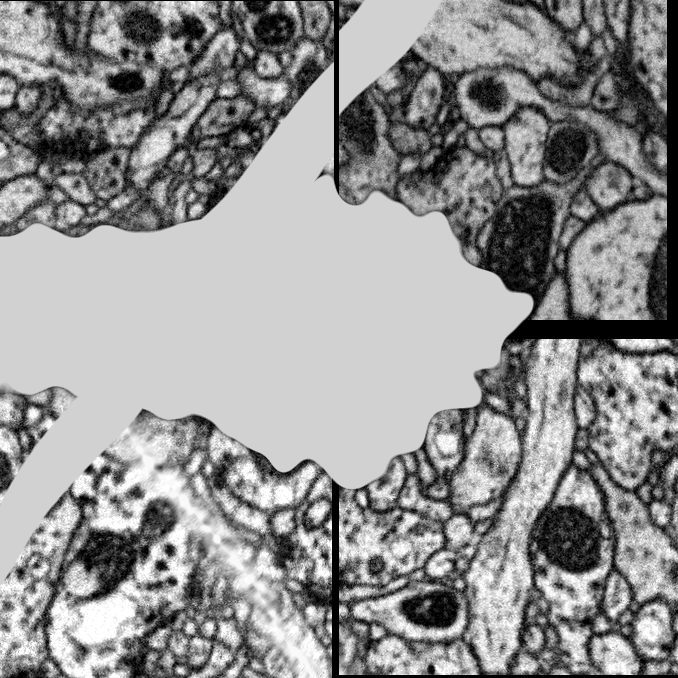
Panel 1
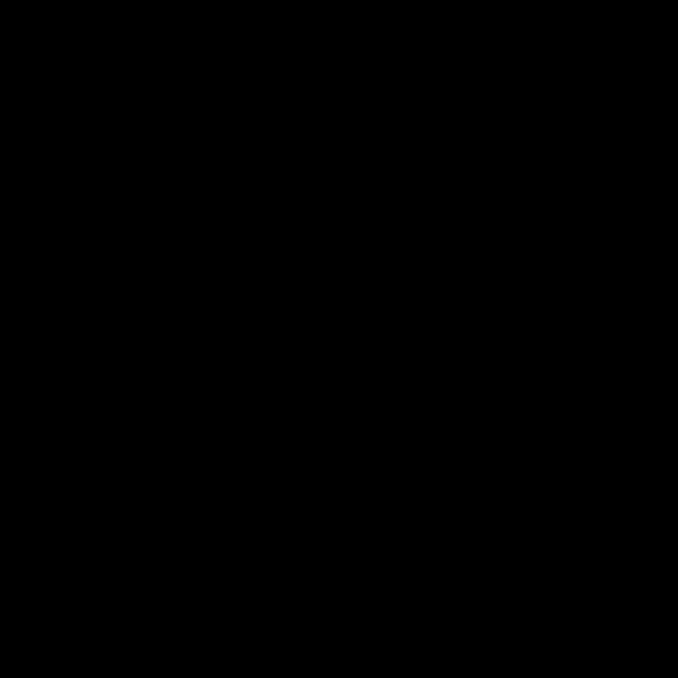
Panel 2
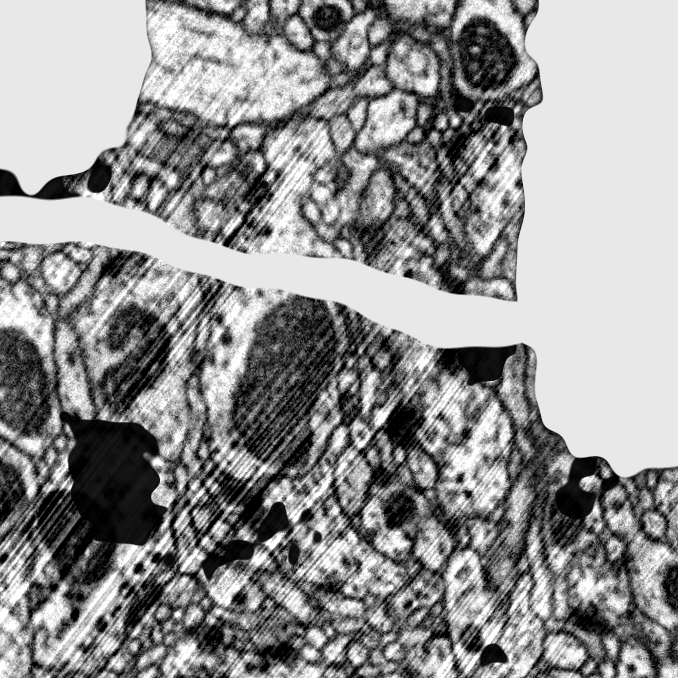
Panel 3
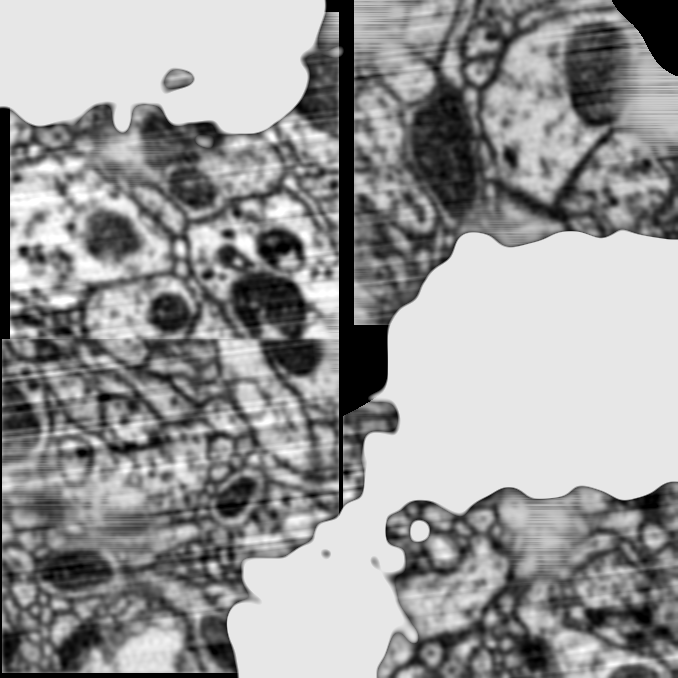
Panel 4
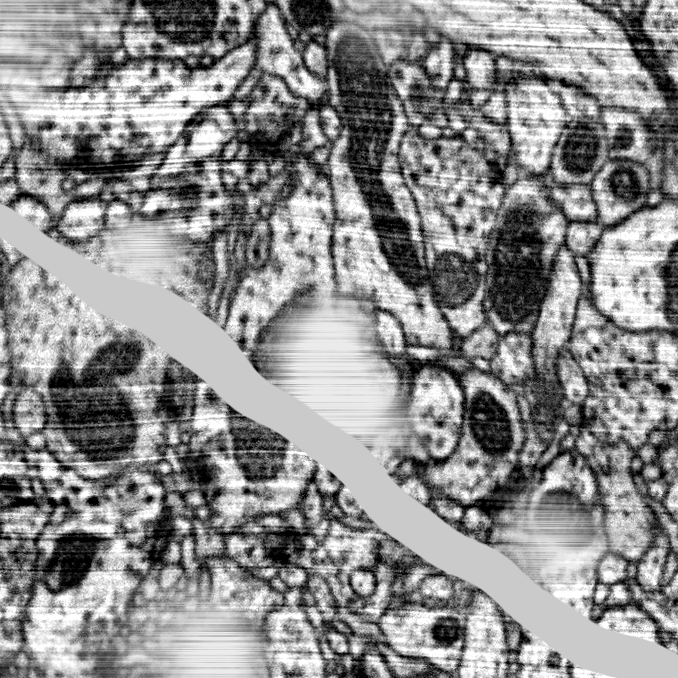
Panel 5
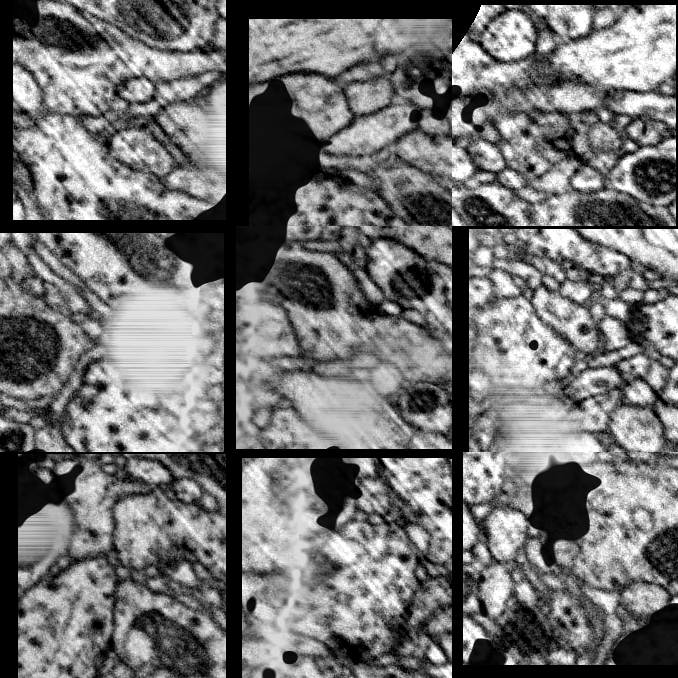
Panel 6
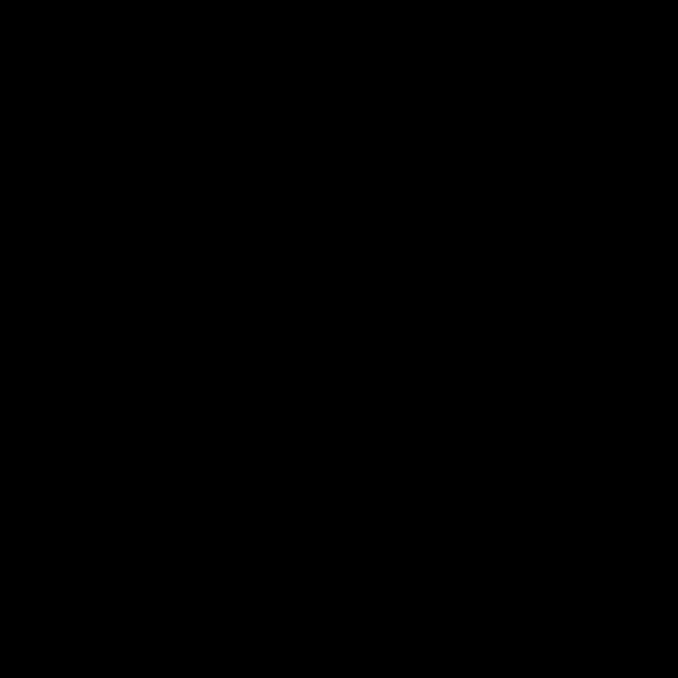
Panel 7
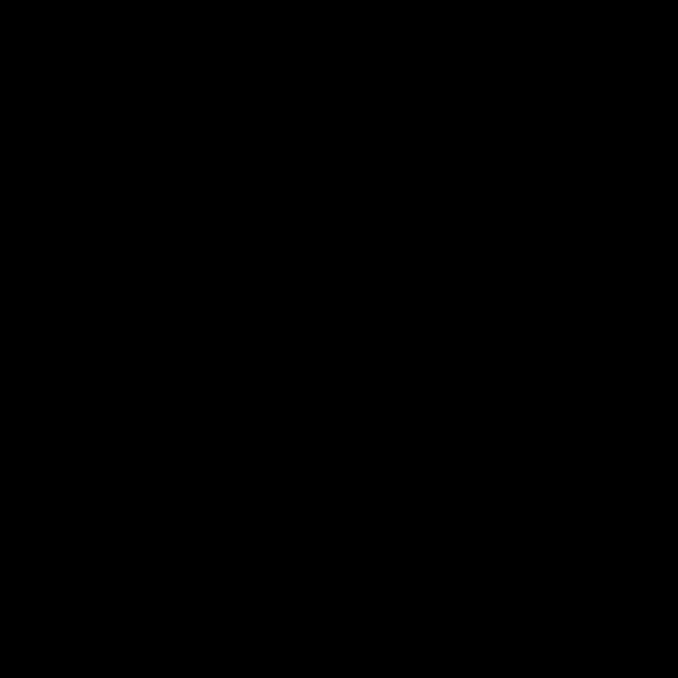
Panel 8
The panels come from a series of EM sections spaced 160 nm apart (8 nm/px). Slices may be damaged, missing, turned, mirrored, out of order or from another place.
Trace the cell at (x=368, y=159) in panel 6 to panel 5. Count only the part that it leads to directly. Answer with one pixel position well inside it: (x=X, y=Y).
(x=479, y=67)

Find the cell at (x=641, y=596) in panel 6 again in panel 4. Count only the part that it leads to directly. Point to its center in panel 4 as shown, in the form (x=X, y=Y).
(x=165, y=211)

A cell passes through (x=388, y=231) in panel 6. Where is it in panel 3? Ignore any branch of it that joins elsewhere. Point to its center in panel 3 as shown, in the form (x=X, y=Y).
(x=663, y=586)

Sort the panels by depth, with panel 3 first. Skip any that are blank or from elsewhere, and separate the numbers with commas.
3, 4, 1, 5, 6

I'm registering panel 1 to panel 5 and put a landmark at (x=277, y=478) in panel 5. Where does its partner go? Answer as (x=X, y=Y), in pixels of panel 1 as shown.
(x=291, y=489)

